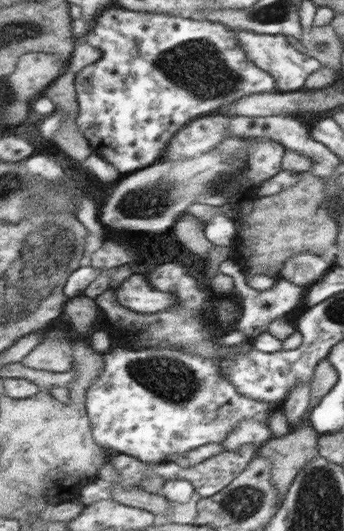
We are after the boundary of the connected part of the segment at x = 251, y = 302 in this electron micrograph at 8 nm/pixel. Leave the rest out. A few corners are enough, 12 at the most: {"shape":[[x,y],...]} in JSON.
{"shape":[[230,258],[219,273],[234,280],[243,309],[236,328],[254,347],[273,320],[301,305],[308,289],[281,279],[271,289],[248,286]]}

